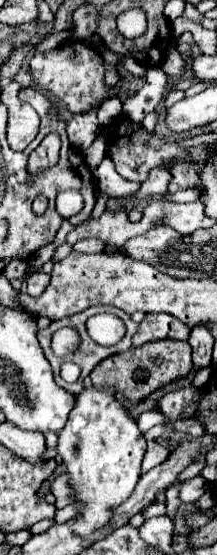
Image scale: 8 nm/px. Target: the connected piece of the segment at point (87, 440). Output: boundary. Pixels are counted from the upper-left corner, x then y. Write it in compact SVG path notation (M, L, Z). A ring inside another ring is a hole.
M85 388L77 396L77 404L69 414L69 420L65 428L59 432L57 440L57 456L65 464L65 474L69 488L75 492L75 502L79 504L79 520L73 526L75 536L89 536L91 532L103 528L113 518L113 508L117 508L121 502L125 502L141 472L141 460L147 448L147 440L143 438L141 430L137 428L137 422L129 416L129 412L115 400L113 390L111 392L95 392L95 388Z

